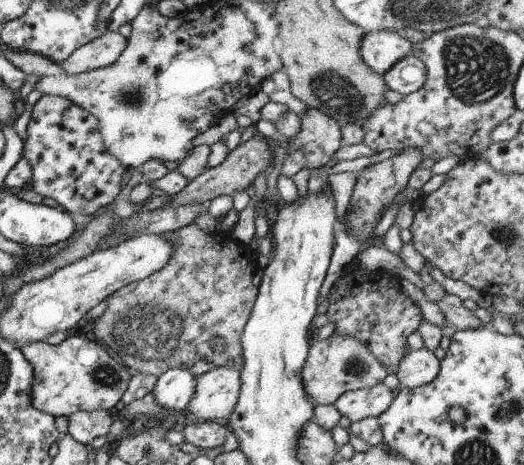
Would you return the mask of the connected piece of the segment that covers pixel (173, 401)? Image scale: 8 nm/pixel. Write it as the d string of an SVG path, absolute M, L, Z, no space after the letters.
M185 367L169 368L158 377L152 394L163 407L164 415L181 412L188 408L195 394L197 377Z

